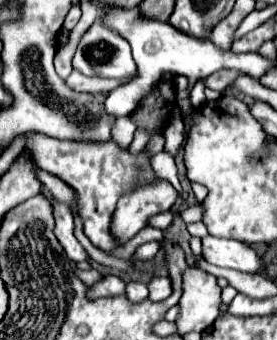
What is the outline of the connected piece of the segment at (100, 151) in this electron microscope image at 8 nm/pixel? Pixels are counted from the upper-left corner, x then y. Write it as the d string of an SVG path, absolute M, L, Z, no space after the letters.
M41 133L31 135L25 149L43 171L59 177L75 191L75 211L81 217L83 231L91 243L103 251L115 249L117 243L109 233L115 203L125 191L133 189L135 183L149 183L155 179L149 155L131 155L127 149L119 149L113 141L105 141L105 145L97 145L97 141L57 141Z

